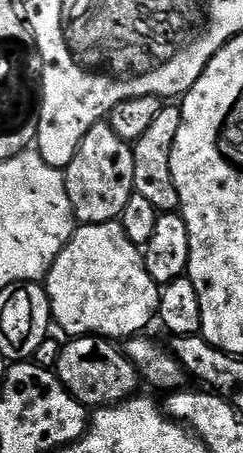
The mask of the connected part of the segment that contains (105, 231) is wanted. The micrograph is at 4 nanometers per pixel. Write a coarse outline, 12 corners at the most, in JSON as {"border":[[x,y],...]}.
{"border":[[119,221],[81,225],[46,279],[69,339],[127,340],[161,287]]}

